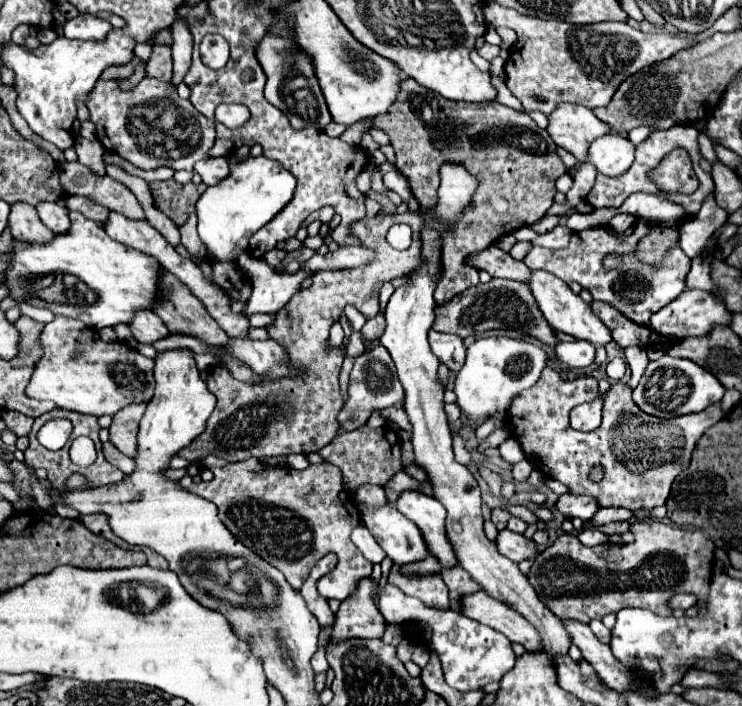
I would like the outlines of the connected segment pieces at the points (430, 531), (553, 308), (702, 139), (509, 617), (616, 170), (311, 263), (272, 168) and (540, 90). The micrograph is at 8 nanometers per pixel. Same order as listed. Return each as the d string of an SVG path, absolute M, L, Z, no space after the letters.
M403 491L395 501L395 507L421 529L431 555L435 555L445 567L457 565L457 557L445 537L447 511L435 497L419 491Z
M543 269L541 271L531 271L531 277L529 277L527 283L529 283L529 289L531 289L539 309L543 311L549 325L553 325L553 329L569 333L569 335L573 335L577 339L591 341L593 345L607 345L611 341L609 329L601 323L599 317L593 315L589 305L569 289L567 283L563 283L561 279L557 279L555 275L551 275L549 271L543 271Z
M699 133L699 147L701 147L703 157L713 165L713 163L717 161L717 153L715 153L715 149L713 149L713 143L711 143L703 133Z
M469 593L461 597L461 613L503 633L509 641L521 643L525 649L539 649L539 633L511 607L489 597L487 593Z
M607 133L591 143L587 151L587 161L595 165L597 173L603 173L607 177L617 177L623 175L633 163L633 151L635 147L627 137L617 133Z
M339 247L333 253L327 255L313 255L309 261L305 261L301 265L303 271L345 271L345 269L353 269L353 267L361 267L367 265L369 261L375 259L375 251L373 249L363 249L363 247Z
M229 157L229 175L207 191L197 201L199 239L221 263L235 263L247 249L249 237L269 223L293 197L295 177L283 169L277 161L267 157L247 157L247 161L235 161Z
M495 1L485 3L485 21L491 27L509 27L517 33L517 41L505 63L505 83L525 109L543 111L545 115L559 103L579 103L589 109L607 105L627 75L671 57L699 37L681 31L643 33L621 21L591 25L569 25L557 19L543 21L497 5Z

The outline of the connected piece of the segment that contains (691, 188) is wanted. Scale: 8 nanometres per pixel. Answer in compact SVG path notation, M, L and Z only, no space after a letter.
M683 149L667 153L661 163L649 171L649 179L663 193L695 193L699 185L691 167L689 153Z

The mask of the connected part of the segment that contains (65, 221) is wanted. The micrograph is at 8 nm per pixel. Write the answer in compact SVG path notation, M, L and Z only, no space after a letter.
M41 201L37 203L37 213L39 219L43 221L45 227L49 227L55 233L65 233L65 229L69 229L69 215L67 209L61 207L59 203L51 203L51 201Z

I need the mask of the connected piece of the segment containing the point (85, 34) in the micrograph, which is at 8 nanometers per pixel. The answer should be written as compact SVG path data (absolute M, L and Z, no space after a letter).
M77 15L75 19L69 19L63 25L65 37L77 37L89 41L103 41L109 31L111 31L111 23L93 15Z

